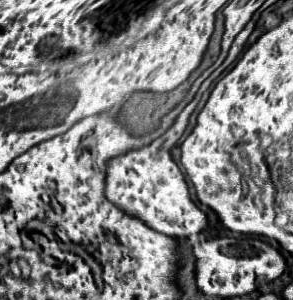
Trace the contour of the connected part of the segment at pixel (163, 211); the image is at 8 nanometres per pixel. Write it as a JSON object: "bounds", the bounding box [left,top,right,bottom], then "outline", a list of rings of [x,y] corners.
{"bounds":[106,28,246,238],"outline":[[[246,28],[236,36],[226,62],[212,72],[204,81],[204,84],[200,86],[192,102],[176,118],[176,124],[172,126],[172,130],[168,130],[162,138],[154,140],[150,146],[140,148],[140,150],[134,150],[134,152],[128,152],[126,156],[120,156],[118,160],[112,160],[110,162],[110,166],[108,166],[108,178],[106,178],[106,198],[110,202],[114,202],[116,206],[120,206],[124,212],[128,212],[128,214],[144,220],[150,228],[154,228],[154,230],[158,230],[162,234],[168,234],[168,236],[190,238],[190,236],[200,234],[200,232],[204,232],[208,228],[208,216],[192,200],[190,188],[186,184],[186,178],[184,178],[180,166],[172,160],[170,150],[176,146],[176,142],[180,140],[180,136],[188,128],[188,118],[190,118],[190,114],[194,112],[201,102],[204,92],[242,54],[244,44],[246,44]]]}

